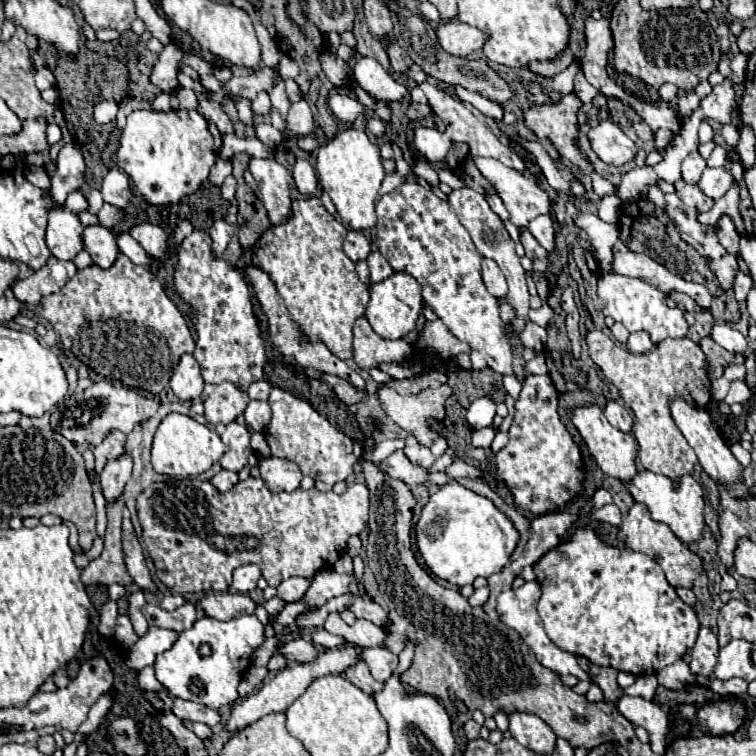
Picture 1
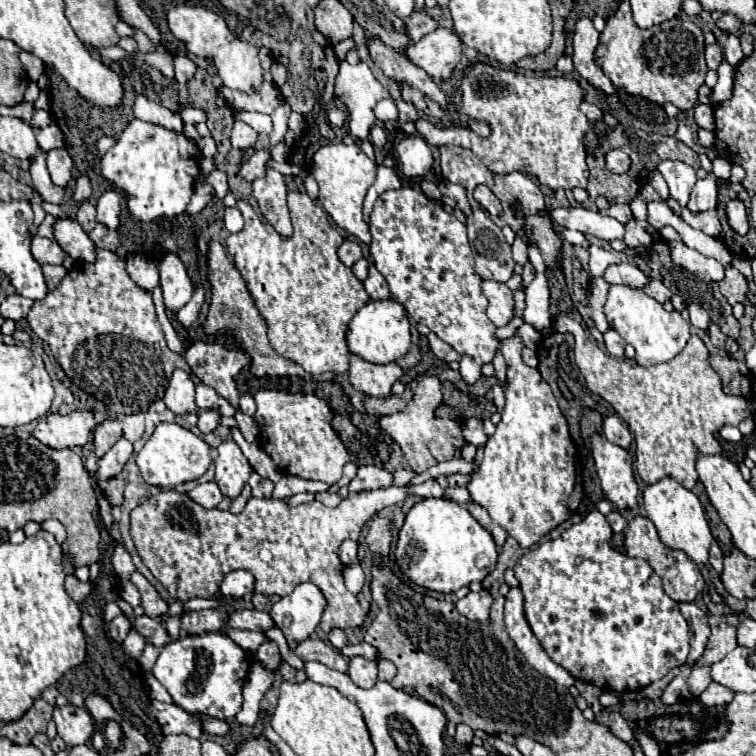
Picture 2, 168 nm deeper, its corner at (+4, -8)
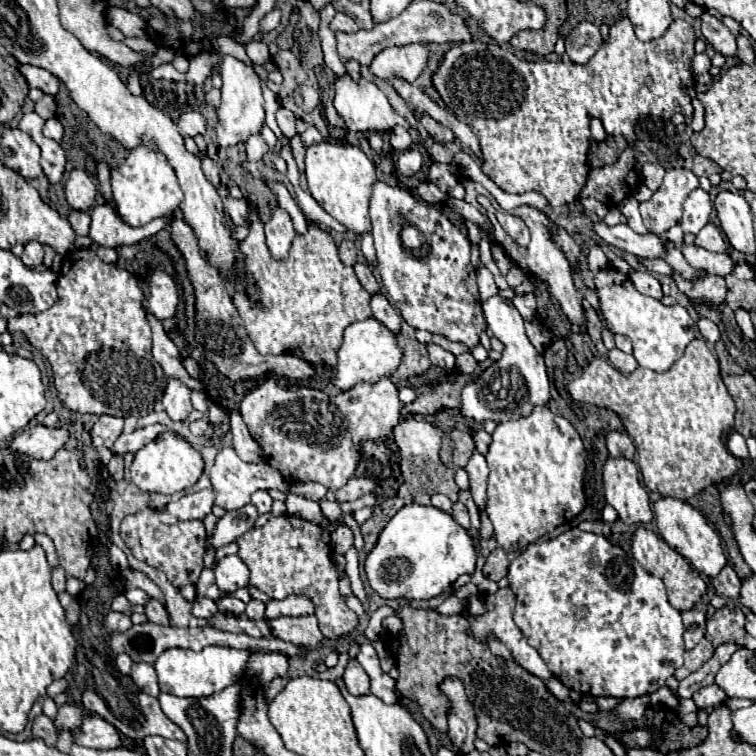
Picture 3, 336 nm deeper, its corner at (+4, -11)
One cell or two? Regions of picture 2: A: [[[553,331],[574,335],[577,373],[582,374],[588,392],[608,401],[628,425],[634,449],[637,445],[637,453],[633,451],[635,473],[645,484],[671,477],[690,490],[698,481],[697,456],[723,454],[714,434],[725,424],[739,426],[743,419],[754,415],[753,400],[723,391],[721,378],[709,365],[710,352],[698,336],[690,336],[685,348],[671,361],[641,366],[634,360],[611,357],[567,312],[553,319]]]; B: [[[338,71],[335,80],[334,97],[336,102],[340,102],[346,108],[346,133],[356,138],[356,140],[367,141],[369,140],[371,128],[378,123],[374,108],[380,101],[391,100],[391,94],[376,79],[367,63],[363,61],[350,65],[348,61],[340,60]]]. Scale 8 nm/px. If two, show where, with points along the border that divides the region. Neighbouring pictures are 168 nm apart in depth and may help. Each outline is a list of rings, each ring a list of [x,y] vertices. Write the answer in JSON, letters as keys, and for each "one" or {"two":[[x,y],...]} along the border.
{"A":"one","B":"one"}

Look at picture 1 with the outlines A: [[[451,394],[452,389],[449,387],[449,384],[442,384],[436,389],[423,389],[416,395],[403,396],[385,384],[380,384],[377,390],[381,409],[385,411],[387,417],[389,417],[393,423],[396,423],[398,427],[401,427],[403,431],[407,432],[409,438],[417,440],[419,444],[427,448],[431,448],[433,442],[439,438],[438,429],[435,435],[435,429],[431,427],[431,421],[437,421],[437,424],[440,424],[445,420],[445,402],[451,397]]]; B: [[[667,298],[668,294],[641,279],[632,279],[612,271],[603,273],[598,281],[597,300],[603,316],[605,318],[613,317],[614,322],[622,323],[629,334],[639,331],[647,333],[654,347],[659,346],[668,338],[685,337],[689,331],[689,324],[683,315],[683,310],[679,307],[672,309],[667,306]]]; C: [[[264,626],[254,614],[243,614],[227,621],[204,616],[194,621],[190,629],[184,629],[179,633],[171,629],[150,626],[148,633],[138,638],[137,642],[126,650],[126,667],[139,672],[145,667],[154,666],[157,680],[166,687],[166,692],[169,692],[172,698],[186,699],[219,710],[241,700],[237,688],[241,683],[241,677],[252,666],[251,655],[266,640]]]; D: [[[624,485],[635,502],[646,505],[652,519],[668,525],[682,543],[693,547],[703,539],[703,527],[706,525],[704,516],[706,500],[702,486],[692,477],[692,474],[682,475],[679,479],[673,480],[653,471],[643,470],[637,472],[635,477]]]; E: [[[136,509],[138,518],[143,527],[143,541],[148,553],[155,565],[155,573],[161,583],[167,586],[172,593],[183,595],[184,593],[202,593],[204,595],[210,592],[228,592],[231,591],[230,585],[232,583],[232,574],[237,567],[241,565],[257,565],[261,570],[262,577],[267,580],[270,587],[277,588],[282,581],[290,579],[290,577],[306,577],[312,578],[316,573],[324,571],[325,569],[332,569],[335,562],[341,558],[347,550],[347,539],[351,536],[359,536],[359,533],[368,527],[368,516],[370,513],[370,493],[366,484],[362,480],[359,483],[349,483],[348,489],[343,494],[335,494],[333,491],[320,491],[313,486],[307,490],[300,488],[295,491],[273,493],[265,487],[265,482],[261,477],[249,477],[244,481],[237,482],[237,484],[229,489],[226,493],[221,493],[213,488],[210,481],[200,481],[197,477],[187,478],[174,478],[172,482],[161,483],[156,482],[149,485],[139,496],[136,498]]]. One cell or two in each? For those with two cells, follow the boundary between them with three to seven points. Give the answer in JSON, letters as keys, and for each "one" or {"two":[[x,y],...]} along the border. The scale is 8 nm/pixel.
{"A":"one","B":"one","C":{"two":[[179,633],[170,647],[163,650],[155,658],[154,665]]},"D":"one","E":"one"}

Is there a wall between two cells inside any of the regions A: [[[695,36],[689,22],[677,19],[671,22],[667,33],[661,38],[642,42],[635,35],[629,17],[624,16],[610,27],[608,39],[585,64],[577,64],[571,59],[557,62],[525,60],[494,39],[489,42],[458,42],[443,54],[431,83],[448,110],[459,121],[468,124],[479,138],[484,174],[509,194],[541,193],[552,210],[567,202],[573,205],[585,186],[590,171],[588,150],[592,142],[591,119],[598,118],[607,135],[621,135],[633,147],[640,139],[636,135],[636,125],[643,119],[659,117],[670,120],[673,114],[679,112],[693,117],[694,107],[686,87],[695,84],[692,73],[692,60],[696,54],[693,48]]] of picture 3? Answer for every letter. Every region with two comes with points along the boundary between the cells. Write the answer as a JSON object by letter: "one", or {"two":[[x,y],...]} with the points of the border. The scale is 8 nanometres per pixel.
{"A":"one"}

